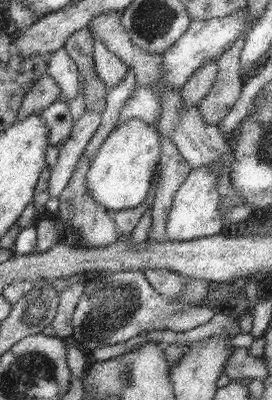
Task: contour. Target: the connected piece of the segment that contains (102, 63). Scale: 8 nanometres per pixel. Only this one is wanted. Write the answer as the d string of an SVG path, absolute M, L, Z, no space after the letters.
M101 38L91 40L94 68L98 78L103 81L106 91L109 91L127 74L127 66L101 43L103 43Z

